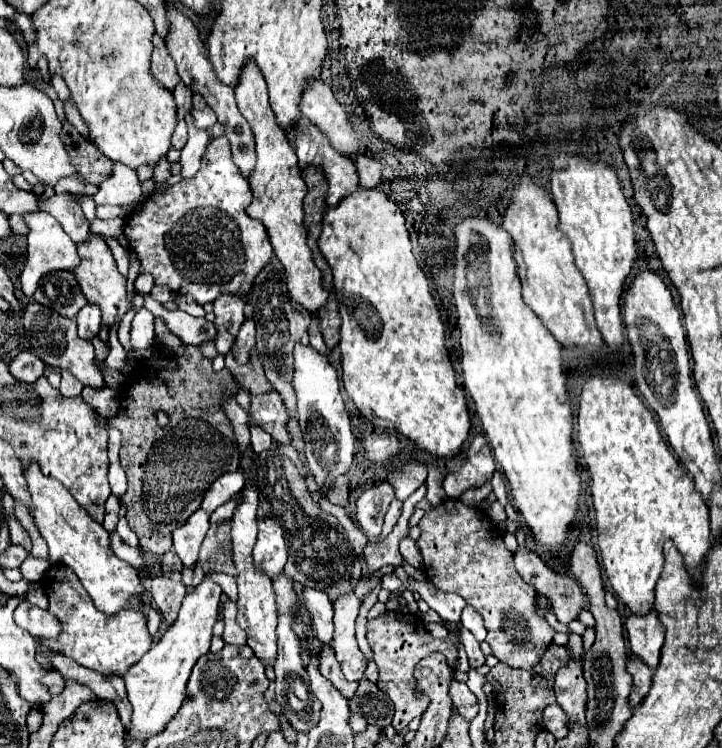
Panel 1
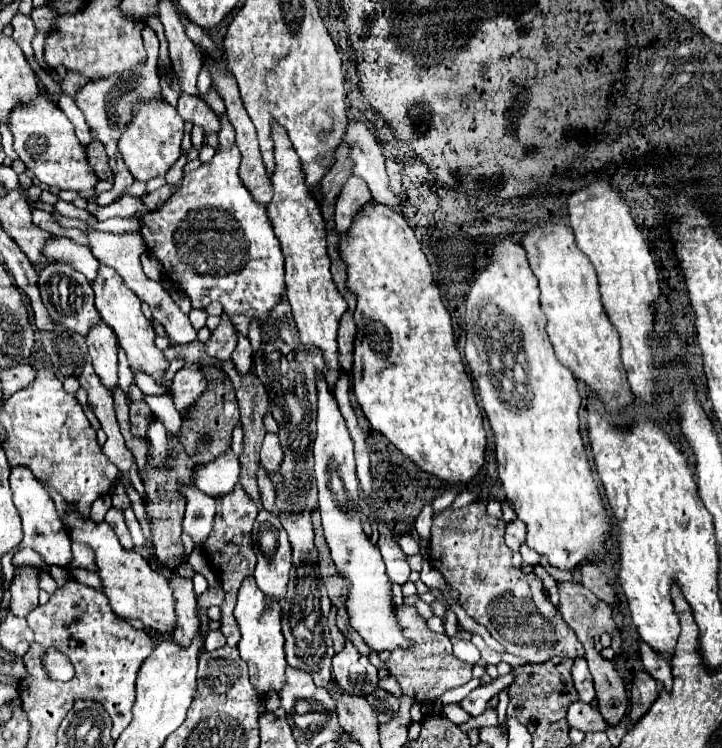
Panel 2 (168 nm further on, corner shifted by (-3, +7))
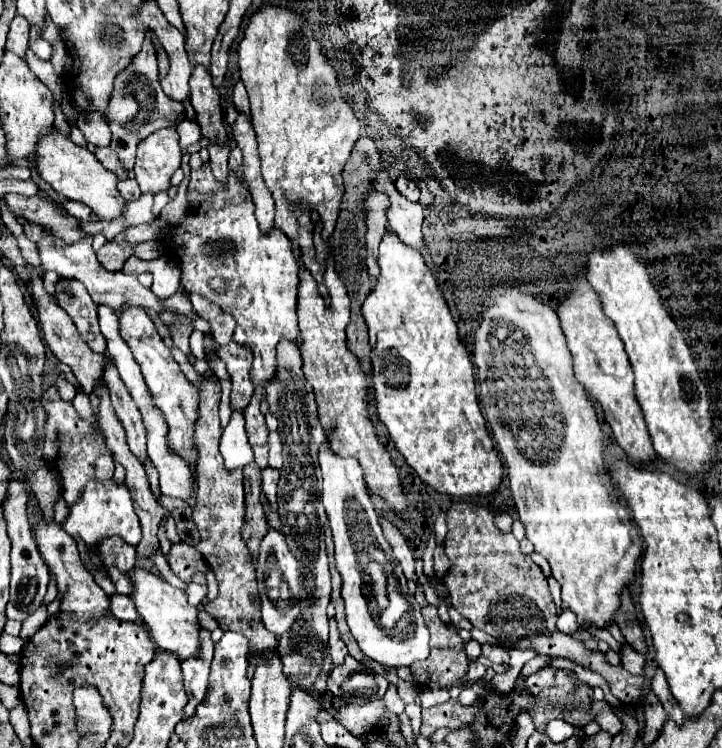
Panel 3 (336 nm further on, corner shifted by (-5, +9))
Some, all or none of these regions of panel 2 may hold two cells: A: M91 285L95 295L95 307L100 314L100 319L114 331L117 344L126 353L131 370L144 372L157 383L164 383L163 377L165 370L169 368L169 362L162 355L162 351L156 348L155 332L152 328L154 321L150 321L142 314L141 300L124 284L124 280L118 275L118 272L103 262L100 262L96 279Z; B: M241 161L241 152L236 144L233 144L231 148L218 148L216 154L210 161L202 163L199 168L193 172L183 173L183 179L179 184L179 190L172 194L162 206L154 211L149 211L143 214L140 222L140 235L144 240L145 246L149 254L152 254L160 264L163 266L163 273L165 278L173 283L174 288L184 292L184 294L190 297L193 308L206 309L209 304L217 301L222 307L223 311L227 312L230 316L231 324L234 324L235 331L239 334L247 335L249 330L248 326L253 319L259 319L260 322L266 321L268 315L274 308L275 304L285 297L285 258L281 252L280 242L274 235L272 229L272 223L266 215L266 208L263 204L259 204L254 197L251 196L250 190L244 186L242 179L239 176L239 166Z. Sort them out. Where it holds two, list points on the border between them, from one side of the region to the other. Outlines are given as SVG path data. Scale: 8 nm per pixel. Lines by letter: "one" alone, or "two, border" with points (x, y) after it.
A: one
B: one

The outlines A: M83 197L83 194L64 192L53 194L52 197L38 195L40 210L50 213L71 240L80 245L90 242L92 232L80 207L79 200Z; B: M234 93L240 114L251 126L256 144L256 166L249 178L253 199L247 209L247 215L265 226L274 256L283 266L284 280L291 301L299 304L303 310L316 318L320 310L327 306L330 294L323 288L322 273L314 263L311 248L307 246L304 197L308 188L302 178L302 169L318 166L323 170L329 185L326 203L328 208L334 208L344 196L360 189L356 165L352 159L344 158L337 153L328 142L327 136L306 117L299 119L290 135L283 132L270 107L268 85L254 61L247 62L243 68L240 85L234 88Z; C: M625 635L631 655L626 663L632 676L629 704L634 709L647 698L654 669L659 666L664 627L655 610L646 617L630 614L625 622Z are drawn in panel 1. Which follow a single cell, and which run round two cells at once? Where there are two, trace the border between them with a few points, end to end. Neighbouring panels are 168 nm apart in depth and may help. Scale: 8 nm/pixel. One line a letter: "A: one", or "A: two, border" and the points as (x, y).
A: one
B: two, border (290, 135), (290, 141), (301, 170)
C: two, border (631, 656), (638, 657), (653, 670)

